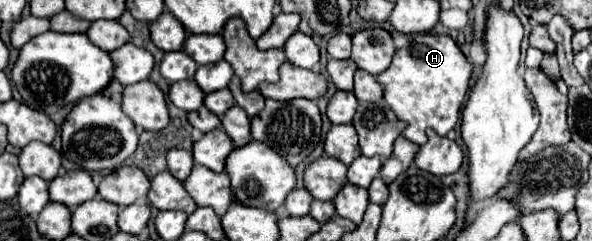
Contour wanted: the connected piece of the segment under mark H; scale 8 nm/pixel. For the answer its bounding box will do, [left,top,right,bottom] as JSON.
[378,34,472,146]

